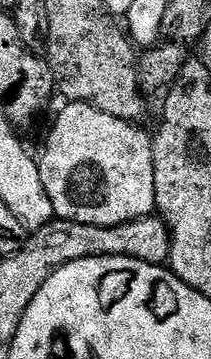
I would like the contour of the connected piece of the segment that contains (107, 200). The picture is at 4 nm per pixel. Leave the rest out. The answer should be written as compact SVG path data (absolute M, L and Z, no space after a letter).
M72 101L63 104L63 109L59 111L58 118L54 121L54 126L50 129L50 134L46 137L46 150L42 157L37 158L38 170L40 171L40 183L44 183L44 191L54 208L54 215L60 221L75 221L85 225L95 225L96 227L112 227L120 223L135 221L141 217L149 217L155 212L156 206L156 175L154 174L154 142L149 132L145 133L141 124L124 119L116 119L116 115L108 115L91 105L85 105L79 101Z

